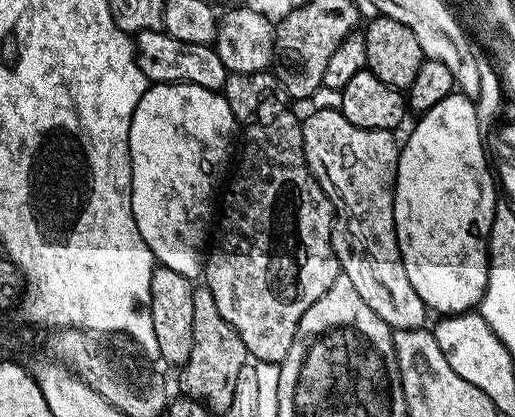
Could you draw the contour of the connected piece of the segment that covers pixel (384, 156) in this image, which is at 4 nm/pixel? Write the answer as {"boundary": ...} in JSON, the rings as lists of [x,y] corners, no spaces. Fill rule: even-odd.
{"boundary":[[[337,108],[315,111],[309,119],[304,119],[303,129],[305,132],[305,162],[309,165],[309,170],[319,178],[324,178],[324,176],[327,178],[326,183],[334,190],[336,201],[339,204],[351,206],[343,211],[344,216],[351,216],[351,220],[343,220],[343,222],[357,224],[361,236],[365,236],[363,242],[369,246],[371,256],[375,260],[373,280],[377,282],[377,286],[389,288],[387,292],[393,292],[393,294],[389,294],[391,302],[395,302],[395,308],[391,310],[393,316],[382,316],[381,319],[393,330],[422,329],[426,325],[427,307],[419,296],[419,292],[415,292],[415,288],[411,288],[411,280],[407,280],[407,268],[403,264],[403,256],[399,252],[397,233],[395,232],[395,192],[397,191],[399,142],[393,139],[394,135],[390,131],[368,130],[351,124],[351,120],[343,117],[340,109]]]}

